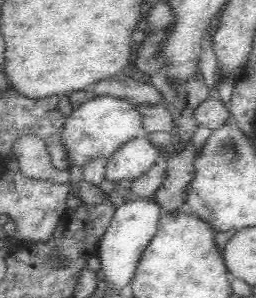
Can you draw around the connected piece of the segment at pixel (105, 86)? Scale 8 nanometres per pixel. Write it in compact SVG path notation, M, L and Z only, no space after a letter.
M131 77L125 80L113 78L95 82L88 88L94 96L110 96L117 100L127 100L131 105L161 104L161 95L150 83L140 83Z

